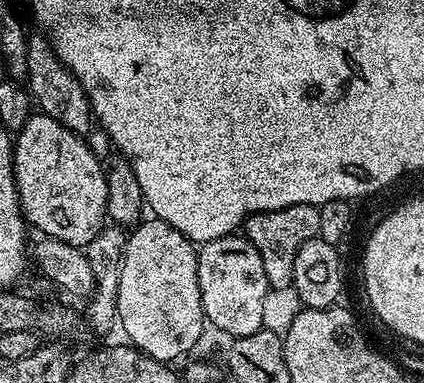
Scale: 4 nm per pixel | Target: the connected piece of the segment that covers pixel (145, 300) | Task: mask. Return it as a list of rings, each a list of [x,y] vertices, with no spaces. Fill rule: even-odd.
[[[144,219],[140,224],[135,226],[128,233],[128,242],[126,243],[126,251],[122,259],[122,279],[118,283],[118,295],[116,296],[116,315],[118,318],[119,328],[124,328],[124,333],[129,342],[140,352],[153,357],[155,361],[163,361],[165,363],[172,363],[175,357],[180,357],[183,353],[188,353],[200,341],[200,336],[206,330],[206,318],[204,315],[204,308],[202,307],[202,299],[200,298],[200,288],[198,287],[198,267],[196,266],[196,254],[198,252],[197,246],[189,241],[186,235],[182,235],[182,231],[178,231],[174,227],[170,227],[170,223],[161,221],[159,219]]]

